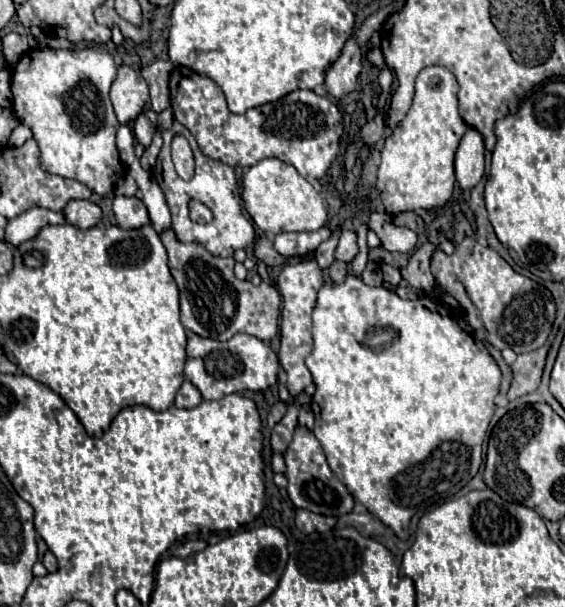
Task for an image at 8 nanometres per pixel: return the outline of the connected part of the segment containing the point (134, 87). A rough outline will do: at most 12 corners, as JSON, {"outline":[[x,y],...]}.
{"outline":[[122,65],[110,89],[120,125],[130,125],[148,101],[138,71]]}

